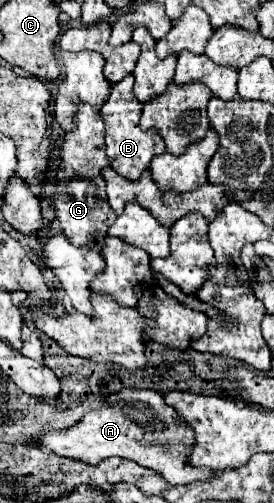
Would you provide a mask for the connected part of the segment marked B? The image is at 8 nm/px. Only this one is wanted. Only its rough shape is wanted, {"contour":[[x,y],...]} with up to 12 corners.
{"contour":[[132,74],[100,108],[110,168],[136,180],[166,150],[154,128],[140,128]]}

